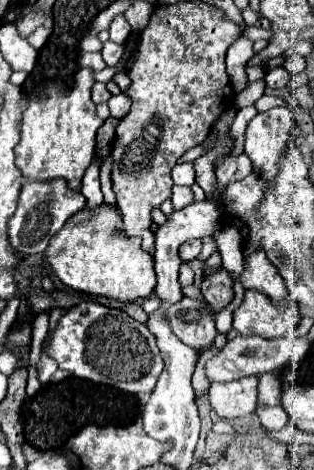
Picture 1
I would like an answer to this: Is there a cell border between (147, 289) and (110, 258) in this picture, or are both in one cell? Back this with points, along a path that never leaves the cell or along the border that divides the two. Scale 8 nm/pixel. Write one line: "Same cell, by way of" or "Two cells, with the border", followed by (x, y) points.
Same cell, by way of (129, 269)

